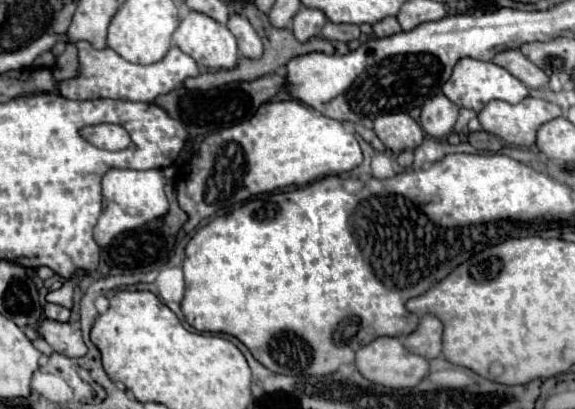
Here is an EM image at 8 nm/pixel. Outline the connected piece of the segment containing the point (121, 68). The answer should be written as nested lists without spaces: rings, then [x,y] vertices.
[[[77,42],[77,48],[79,48],[79,74],[71,80],[59,82],[59,94],[71,100],[113,98],[113,100],[129,100],[129,102],[153,102],[157,96],[177,88],[185,78],[199,74],[197,62],[185,52],[181,52],[177,46],[171,46],[165,58],[149,66],[127,62],[111,48],[95,50],[89,42]]]

